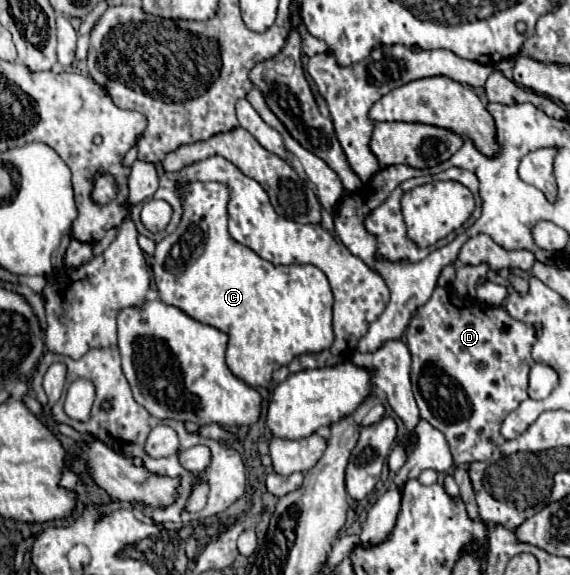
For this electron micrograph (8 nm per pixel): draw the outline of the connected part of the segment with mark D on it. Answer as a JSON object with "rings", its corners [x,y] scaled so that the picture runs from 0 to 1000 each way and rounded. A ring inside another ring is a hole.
{"rings":[[[763,501],[756,522],[732,536],[732,543],[725,546],[721,560],[718,560],[718,570],[711,574],[711,588],[714,588],[714,602],[721,609],[721,619],[725,619],[725,637],[721,637],[721,664],[725,664],[725,685],[728,685],[728,696],[732,696],[732,706],[739,713],[739,727],[749,730],[756,741],[763,741],[767,748],[774,748],[788,769],[788,779],[791,779],[791,790],[795,790],[795,807],[798,810],[812,810],[812,807],[826,807],[826,803],[837,803],[837,800],[858,800],[861,797],[861,786],[865,779],[875,772],[875,744],[886,730],[886,723],[904,713],[921,692],[925,692],[925,654],[928,654],[928,643],[932,643],[932,633],[935,633],[935,623],[932,623],[932,605],[935,605],[935,595],[942,588],[939,581],[939,570],[932,563],[918,563],[904,553],[893,550],[893,543],[882,536],[882,532],[847,532],[847,529],[833,529],[833,525],[823,525],[816,518],[805,518],[791,501]]]}

